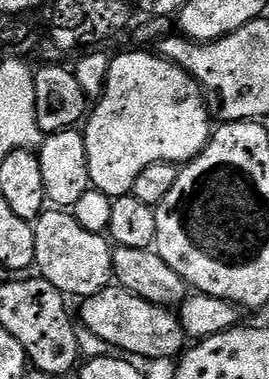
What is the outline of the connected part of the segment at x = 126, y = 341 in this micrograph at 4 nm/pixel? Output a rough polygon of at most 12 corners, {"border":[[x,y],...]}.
{"border":[[119,285],[79,304],[79,322],[128,357],[185,350],[177,312]]}

